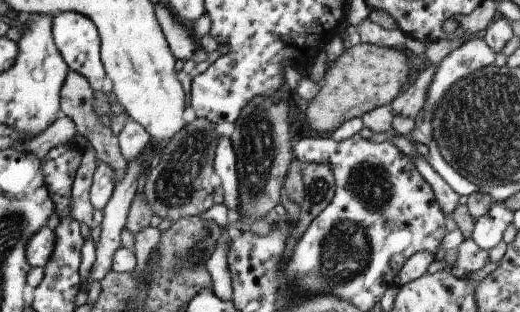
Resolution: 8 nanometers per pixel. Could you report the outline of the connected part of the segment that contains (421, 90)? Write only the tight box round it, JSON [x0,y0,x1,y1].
[391,64,435,119]

